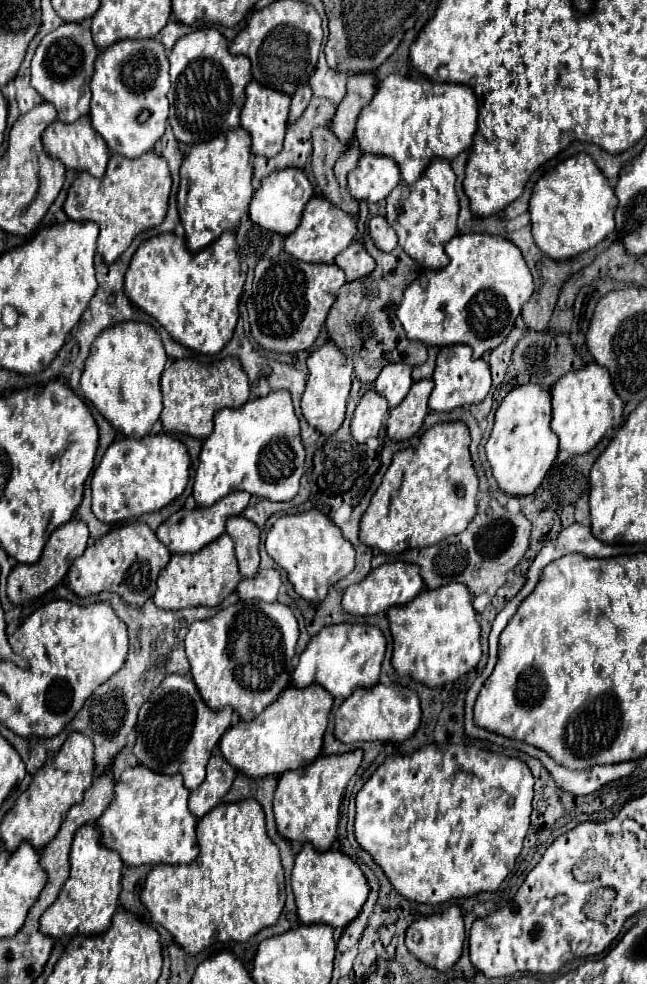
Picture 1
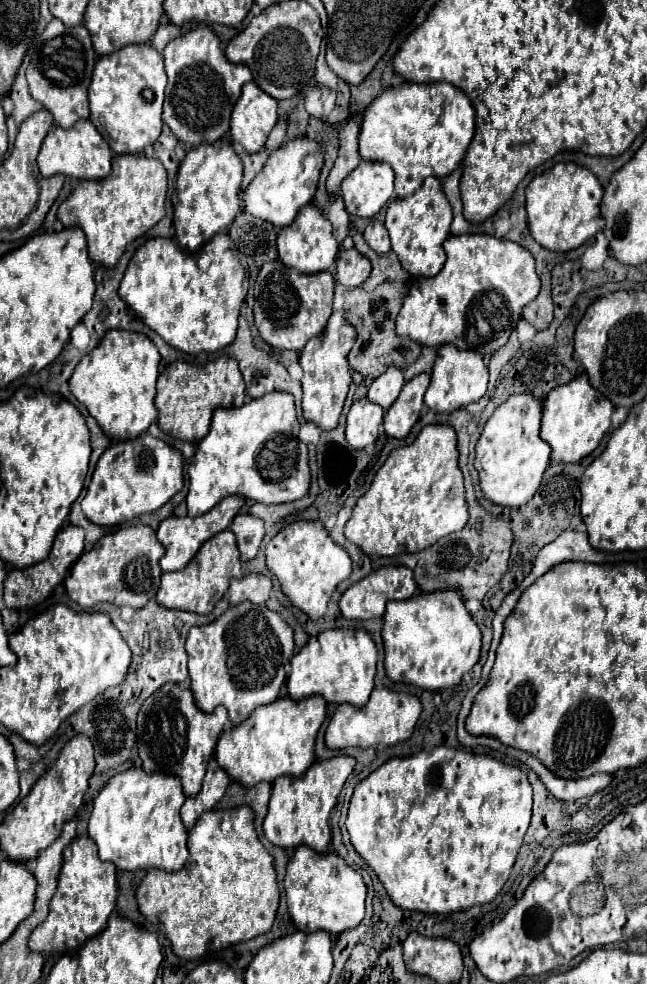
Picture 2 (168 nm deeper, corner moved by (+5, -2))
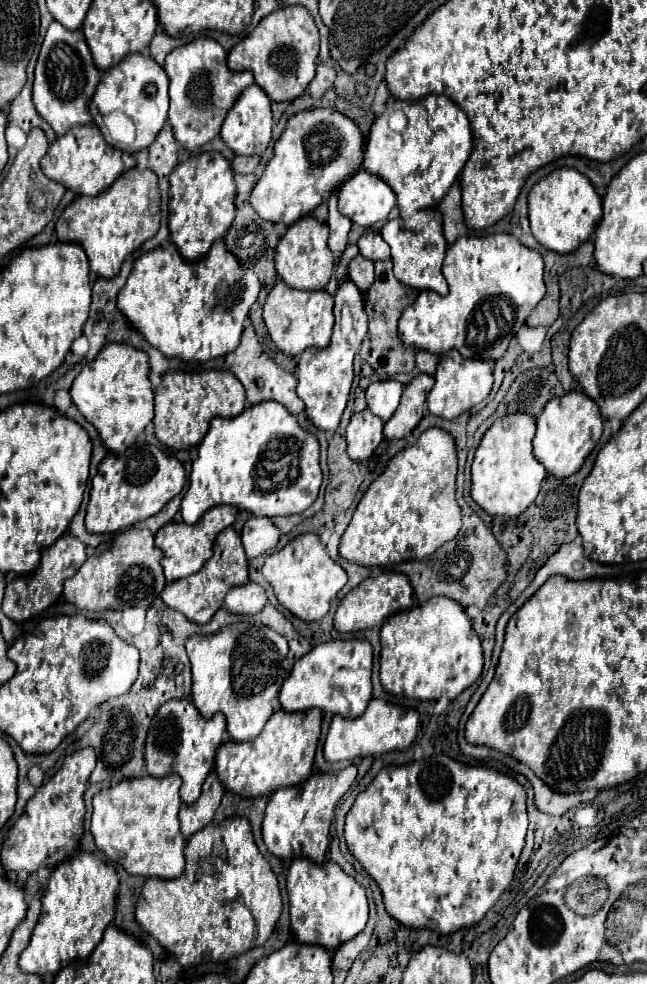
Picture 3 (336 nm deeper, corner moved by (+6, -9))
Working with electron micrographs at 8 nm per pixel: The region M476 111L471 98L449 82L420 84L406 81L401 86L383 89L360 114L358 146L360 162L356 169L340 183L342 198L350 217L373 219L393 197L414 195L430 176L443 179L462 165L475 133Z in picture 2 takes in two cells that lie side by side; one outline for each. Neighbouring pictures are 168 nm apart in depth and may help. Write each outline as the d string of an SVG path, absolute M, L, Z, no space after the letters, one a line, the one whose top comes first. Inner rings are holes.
M406 81L401 86L383 89L360 114L358 146L361 159L389 164L395 174L395 195L407 198L414 195L430 176L443 179L462 165L475 133L476 111L471 98L449 82L420 84Z
M360 159L340 188L350 217L373 219L396 196L395 174L389 164Z

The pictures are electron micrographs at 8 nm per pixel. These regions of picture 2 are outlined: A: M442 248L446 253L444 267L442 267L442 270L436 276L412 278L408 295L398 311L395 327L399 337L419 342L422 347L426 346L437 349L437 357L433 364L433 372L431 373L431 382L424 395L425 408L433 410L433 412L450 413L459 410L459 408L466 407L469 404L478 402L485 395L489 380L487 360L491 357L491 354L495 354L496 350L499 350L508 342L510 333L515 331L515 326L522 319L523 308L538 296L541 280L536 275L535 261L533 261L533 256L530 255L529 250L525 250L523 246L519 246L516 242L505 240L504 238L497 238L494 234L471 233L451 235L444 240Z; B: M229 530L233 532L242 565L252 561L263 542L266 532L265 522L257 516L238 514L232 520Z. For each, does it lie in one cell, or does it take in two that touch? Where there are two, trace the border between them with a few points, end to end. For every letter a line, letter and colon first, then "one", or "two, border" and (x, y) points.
A: two, border (436, 348), (439, 345), (453, 344), (457, 348), (479, 353), (486, 360)
B: one

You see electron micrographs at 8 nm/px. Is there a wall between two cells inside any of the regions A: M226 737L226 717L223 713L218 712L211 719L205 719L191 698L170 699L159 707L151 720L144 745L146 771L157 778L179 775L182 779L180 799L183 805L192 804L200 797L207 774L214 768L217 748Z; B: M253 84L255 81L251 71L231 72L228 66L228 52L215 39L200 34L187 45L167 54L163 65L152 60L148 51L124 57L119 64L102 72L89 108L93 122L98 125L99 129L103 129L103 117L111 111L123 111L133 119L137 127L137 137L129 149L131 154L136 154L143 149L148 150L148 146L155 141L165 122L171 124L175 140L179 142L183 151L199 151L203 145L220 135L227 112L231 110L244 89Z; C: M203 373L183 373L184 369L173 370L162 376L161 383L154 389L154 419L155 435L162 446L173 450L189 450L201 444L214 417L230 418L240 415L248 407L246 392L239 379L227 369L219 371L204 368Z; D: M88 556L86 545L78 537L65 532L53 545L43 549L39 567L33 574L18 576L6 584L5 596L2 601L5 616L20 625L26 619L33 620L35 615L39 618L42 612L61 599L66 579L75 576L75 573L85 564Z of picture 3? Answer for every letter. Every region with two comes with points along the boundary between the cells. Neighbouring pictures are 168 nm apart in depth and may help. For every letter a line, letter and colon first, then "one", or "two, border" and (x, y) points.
A: one
B: two, border (161, 66), (164, 68), (169, 81), (168, 121)
C: one
D: one

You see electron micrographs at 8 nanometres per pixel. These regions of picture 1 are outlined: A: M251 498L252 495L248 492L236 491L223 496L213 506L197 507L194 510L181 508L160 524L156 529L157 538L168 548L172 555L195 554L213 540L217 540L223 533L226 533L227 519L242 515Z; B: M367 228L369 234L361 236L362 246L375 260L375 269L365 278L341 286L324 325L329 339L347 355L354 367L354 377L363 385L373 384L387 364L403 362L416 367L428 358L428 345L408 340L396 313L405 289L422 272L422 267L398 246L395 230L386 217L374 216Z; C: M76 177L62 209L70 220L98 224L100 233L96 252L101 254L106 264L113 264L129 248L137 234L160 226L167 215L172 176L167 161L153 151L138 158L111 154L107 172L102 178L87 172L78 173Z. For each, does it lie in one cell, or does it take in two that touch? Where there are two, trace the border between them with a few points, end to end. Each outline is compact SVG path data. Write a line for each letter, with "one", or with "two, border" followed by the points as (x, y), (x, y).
A: one
B: two, border (367, 235), (383, 251), (390, 251), (397, 247)
C: one

